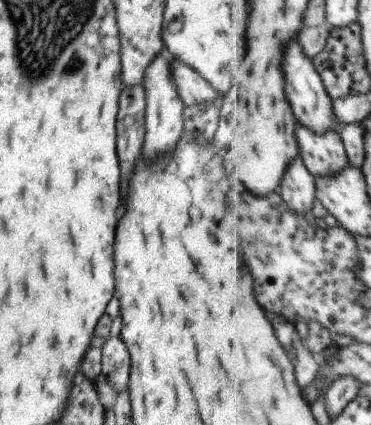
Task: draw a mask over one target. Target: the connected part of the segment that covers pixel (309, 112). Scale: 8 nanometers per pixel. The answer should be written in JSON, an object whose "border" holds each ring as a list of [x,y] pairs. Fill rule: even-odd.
{"border":[[[297,36],[292,43],[286,45],[286,55],[284,55],[284,73],[287,75],[287,95],[291,101],[292,108],[299,122],[308,125],[316,133],[328,133],[328,131],[339,130],[340,121],[336,119],[334,100],[327,91],[327,86],[322,79],[322,75],[316,68],[315,61],[304,53],[304,47],[300,45],[300,39]]]}

